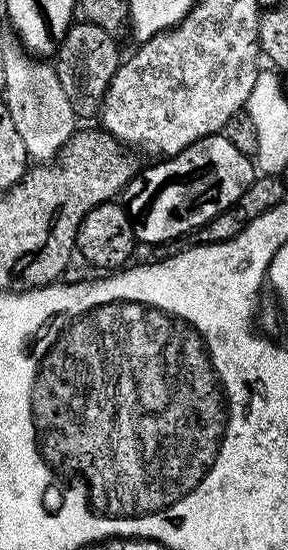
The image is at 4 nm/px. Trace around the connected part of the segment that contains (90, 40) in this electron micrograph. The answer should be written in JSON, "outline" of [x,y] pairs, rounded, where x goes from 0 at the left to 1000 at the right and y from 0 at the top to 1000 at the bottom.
{"outline":[[[260,40],[233,53],[226,69],[205,80],[205,91],[184,104],[184,122],[212,149],[212,164],[226,164],[226,178],[240,178],[240,193],[253,193],[264,213],[347,209],[378,149],[420,115],[399,71],[389,60],[368,58],[351,47]]]}

